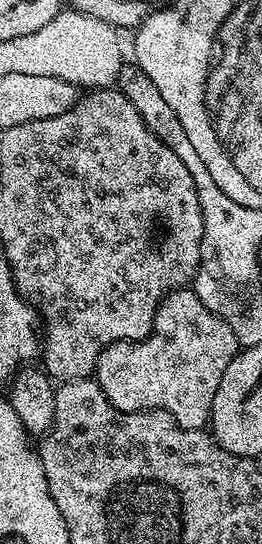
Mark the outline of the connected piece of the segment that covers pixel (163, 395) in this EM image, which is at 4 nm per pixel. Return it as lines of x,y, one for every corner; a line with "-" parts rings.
183,287
177,289
175,292
170,292
162,300
161,305
157,307
155,322
153,323
153,333
147,339
115,342
111,346
107,346
103,350
103,354
99,354
95,379
99,387
103,390
107,402
111,402
111,406
115,406
120,412
148,412
151,408
158,408
167,414
171,414
181,428
204,429
209,424
211,406
215,402
215,390
219,390
219,382
223,382
223,373
226,372
227,366
231,366
231,362
236,358
238,351
239,345
235,338
235,330
231,330
231,326
227,326
227,322
223,318
219,318
214,312
207,310
207,306
203,306
203,302
198,298
196,292
190,290
188,287

